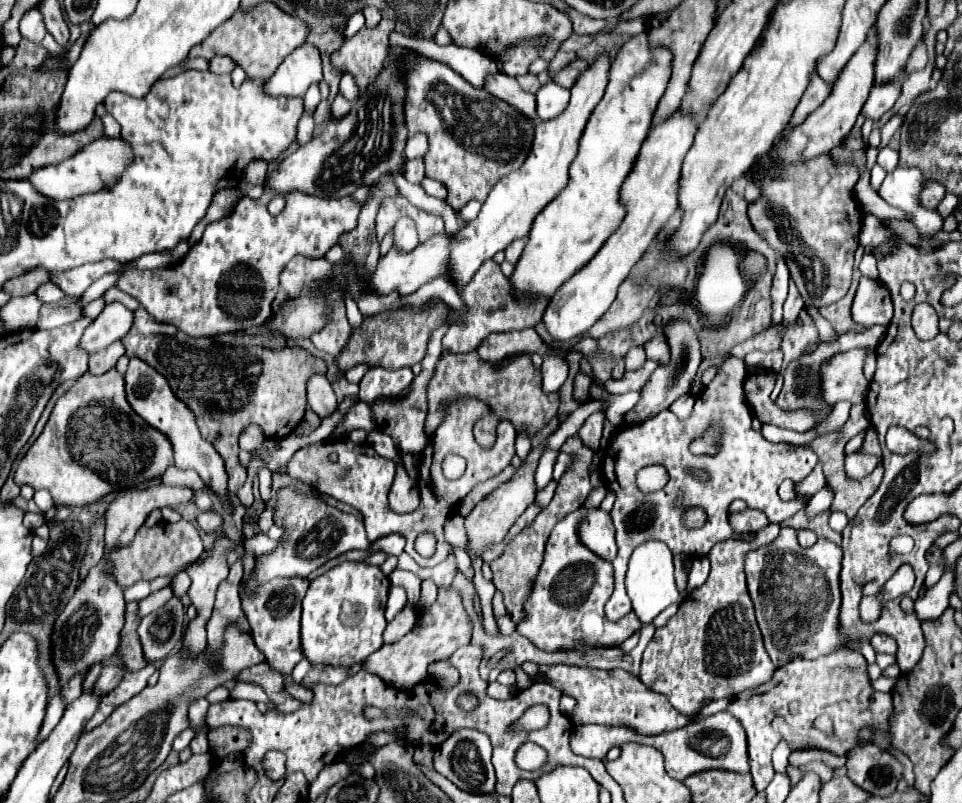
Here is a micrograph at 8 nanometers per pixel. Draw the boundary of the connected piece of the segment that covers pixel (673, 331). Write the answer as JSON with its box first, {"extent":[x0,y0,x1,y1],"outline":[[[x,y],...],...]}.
{"extent":[626,320,702,424],"outline":[[[676,320],[672,324],[666,326],[666,338],[668,338],[668,344],[670,344],[670,350],[672,350],[672,364],[668,368],[656,368],[650,382],[642,388],[642,398],[640,402],[626,414],[626,422],[632,422],[632,424],[640,424],[652,416],[656,416],[656,412],[660,410],[666,410],[678,396],[686,394],[688,392],[688,386],[690,386],[690,380],[696,372],[696,368],[700,366],[702,358],[700,358],[700,340],[698,340],[698,334],[694,332],[694,328],[688,324],[688,322],[682,322],[682,320]]]}

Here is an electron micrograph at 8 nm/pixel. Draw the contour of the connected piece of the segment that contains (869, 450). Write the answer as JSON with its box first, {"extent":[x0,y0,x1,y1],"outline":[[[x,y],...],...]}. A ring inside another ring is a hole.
{"extent":[858,430,882,464],"outline":[[[874,430],[866,434],[866,440],[864,440],[864,444],[862,444],[862,448],[860,448],[858,452],[862,452],[862,454],[872,454],[872,456],[876,456],[876,458],[880,460],[880,464],[882,464],[882,448],[880,448],[880,444],[878,444],[878,436],[876,436]]]}

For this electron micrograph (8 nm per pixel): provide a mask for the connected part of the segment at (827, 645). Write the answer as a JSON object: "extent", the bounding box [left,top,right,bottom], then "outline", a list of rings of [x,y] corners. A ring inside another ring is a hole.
{"extent":[746,528,842,666],"outline":[[[782,528],[780,536],[746,554],[746,580],[748,590],[756,608],[756,618],[764,636],[764,644],[772,662],[776,666],[786,664],[788,660],[800,658],[818,658],[836,650],[840,644],[836,632],[836,614],[840,608],[840,560],[842,550],[820,538],[814,546],[802,548],[796,538],[794,528]],[[814,594],[822,594],[822,600]],[[794,622],[794,628],[790,628]]]}

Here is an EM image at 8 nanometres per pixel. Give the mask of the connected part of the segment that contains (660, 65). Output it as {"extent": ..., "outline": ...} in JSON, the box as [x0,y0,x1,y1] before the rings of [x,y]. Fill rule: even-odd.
{"extent":[508,34,672,306],"outline":[[[646,34],[634,36],[618,52],[610,68],[606,94],[594,108],[580,138],[578,156],[570,168],[570,180],[564,192],[536,216],[526,248],[508,278],[512,294],[520,304],[530,306],[538,298],[552,300],[558,288],[588,264],[608,236],[620,226],[624,208],[618,204],[618,192],[650,132],[652,114],[670,80],[670,60],[672,54],[668,50],[648,48]]]}

